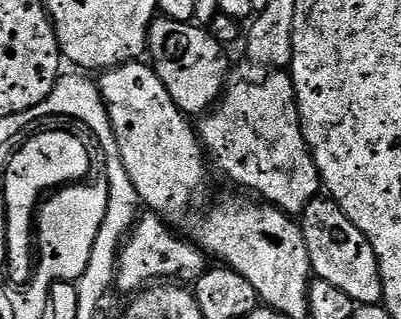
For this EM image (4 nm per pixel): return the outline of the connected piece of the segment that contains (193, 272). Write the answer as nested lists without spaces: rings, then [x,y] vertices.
[[[143,215],[136,219],[134,228],[120,247],[114,287],[128,294],[134,294],[148,287],[152,282],[163,282],[168,278],[174,278],[179,282],[198,280],[209,267],[208,257],[190,240],[172,231],[160,216]]]

